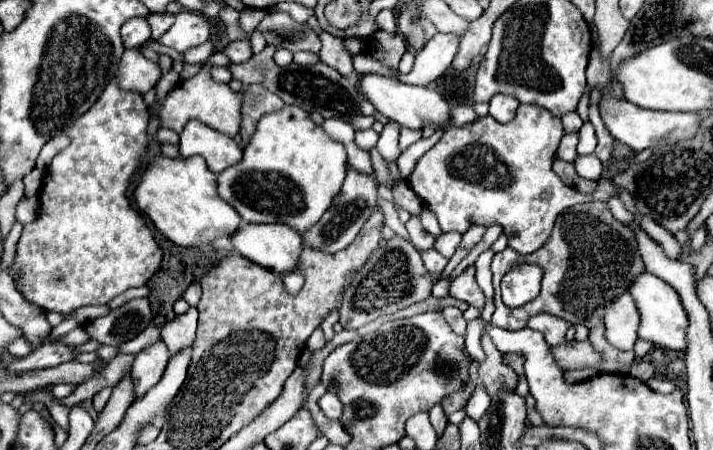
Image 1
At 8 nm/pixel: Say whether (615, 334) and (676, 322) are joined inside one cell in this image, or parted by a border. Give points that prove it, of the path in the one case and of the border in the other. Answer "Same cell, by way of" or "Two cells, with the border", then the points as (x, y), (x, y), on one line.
Two cells, with the border (627, 291), (630, 293), (630, 296), (634, 299), (639, 314), (639, 328), (637, 331), (637, 338)

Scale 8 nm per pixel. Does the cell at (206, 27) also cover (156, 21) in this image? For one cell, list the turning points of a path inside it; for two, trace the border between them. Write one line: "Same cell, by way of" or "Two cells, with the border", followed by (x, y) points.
Two cells, with the border (158, 41), (161, 35), (164, 35), (172, 27), (172, 24), (174, 24), (175, 15)

